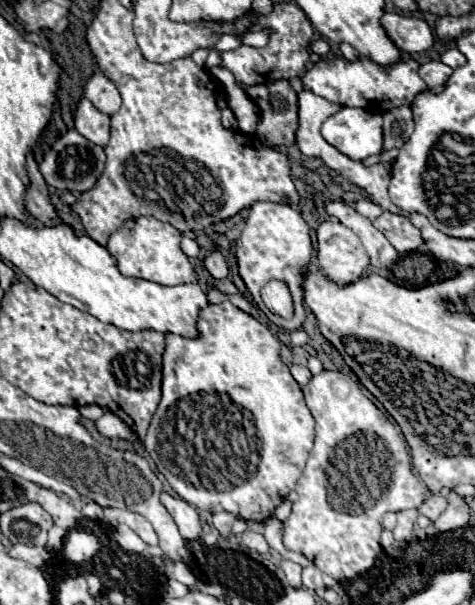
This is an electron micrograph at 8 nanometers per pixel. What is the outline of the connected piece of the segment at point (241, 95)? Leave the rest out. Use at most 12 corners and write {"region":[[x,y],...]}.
{"region":[[221,66],[209,72],[225,86],[239,130],[253,134],[259,110]]}

